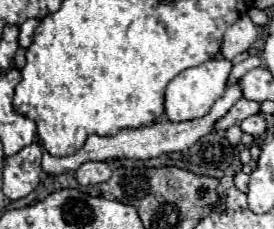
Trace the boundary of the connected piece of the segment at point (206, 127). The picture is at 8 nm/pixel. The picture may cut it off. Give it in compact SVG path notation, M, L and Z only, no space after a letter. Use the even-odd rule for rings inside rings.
M232 82L228 84L226 88L226 94L216 100L216 104L212 106L212 110L202 116L202 118L194 118L194 120L188 120L188 122L154 122L150 126L140 126L140 128L134 128L134 130L120 130L118 134L114 136L90 136L86 140L86 144L74 154L74 156L64 156L64 158L58 158L58 156L52 156L48 152L44 152L42 156L42 170L46 174L52 174L52 176L58 176L58 174L66 174L66 172L76 172L84 162L88 160L102 160L102 162L108 162L108 160L114 160L114 158L128 158L128 160L148 160L148 158L156 158L156 156L162 156L162 154L170 154L170 152L182 152L182 150L188 150L190 146L194 146L202 136L210 134L214 130L214 124L224 118L224 114L228 114L228 110L242 98L242 90L240 90L240 82Z

